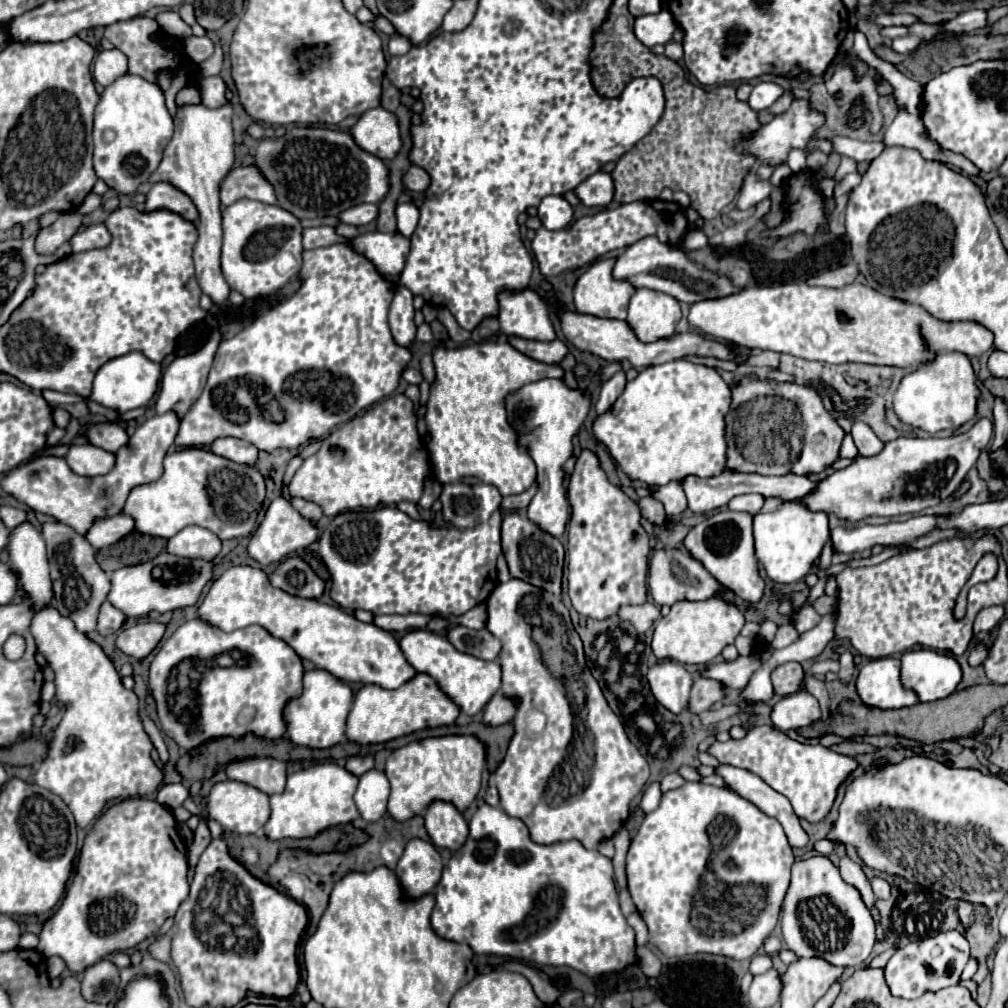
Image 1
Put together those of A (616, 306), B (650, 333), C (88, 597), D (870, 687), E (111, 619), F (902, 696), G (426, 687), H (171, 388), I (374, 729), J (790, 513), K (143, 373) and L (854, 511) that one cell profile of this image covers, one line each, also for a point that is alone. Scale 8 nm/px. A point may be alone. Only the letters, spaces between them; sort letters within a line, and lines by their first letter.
A
B
C
D F
E
G I
H
J
K
L

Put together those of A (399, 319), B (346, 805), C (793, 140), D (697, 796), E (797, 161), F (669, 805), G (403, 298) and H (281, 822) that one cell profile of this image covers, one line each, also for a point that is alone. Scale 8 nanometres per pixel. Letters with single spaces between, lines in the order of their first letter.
A G
B H
C
D F
E

